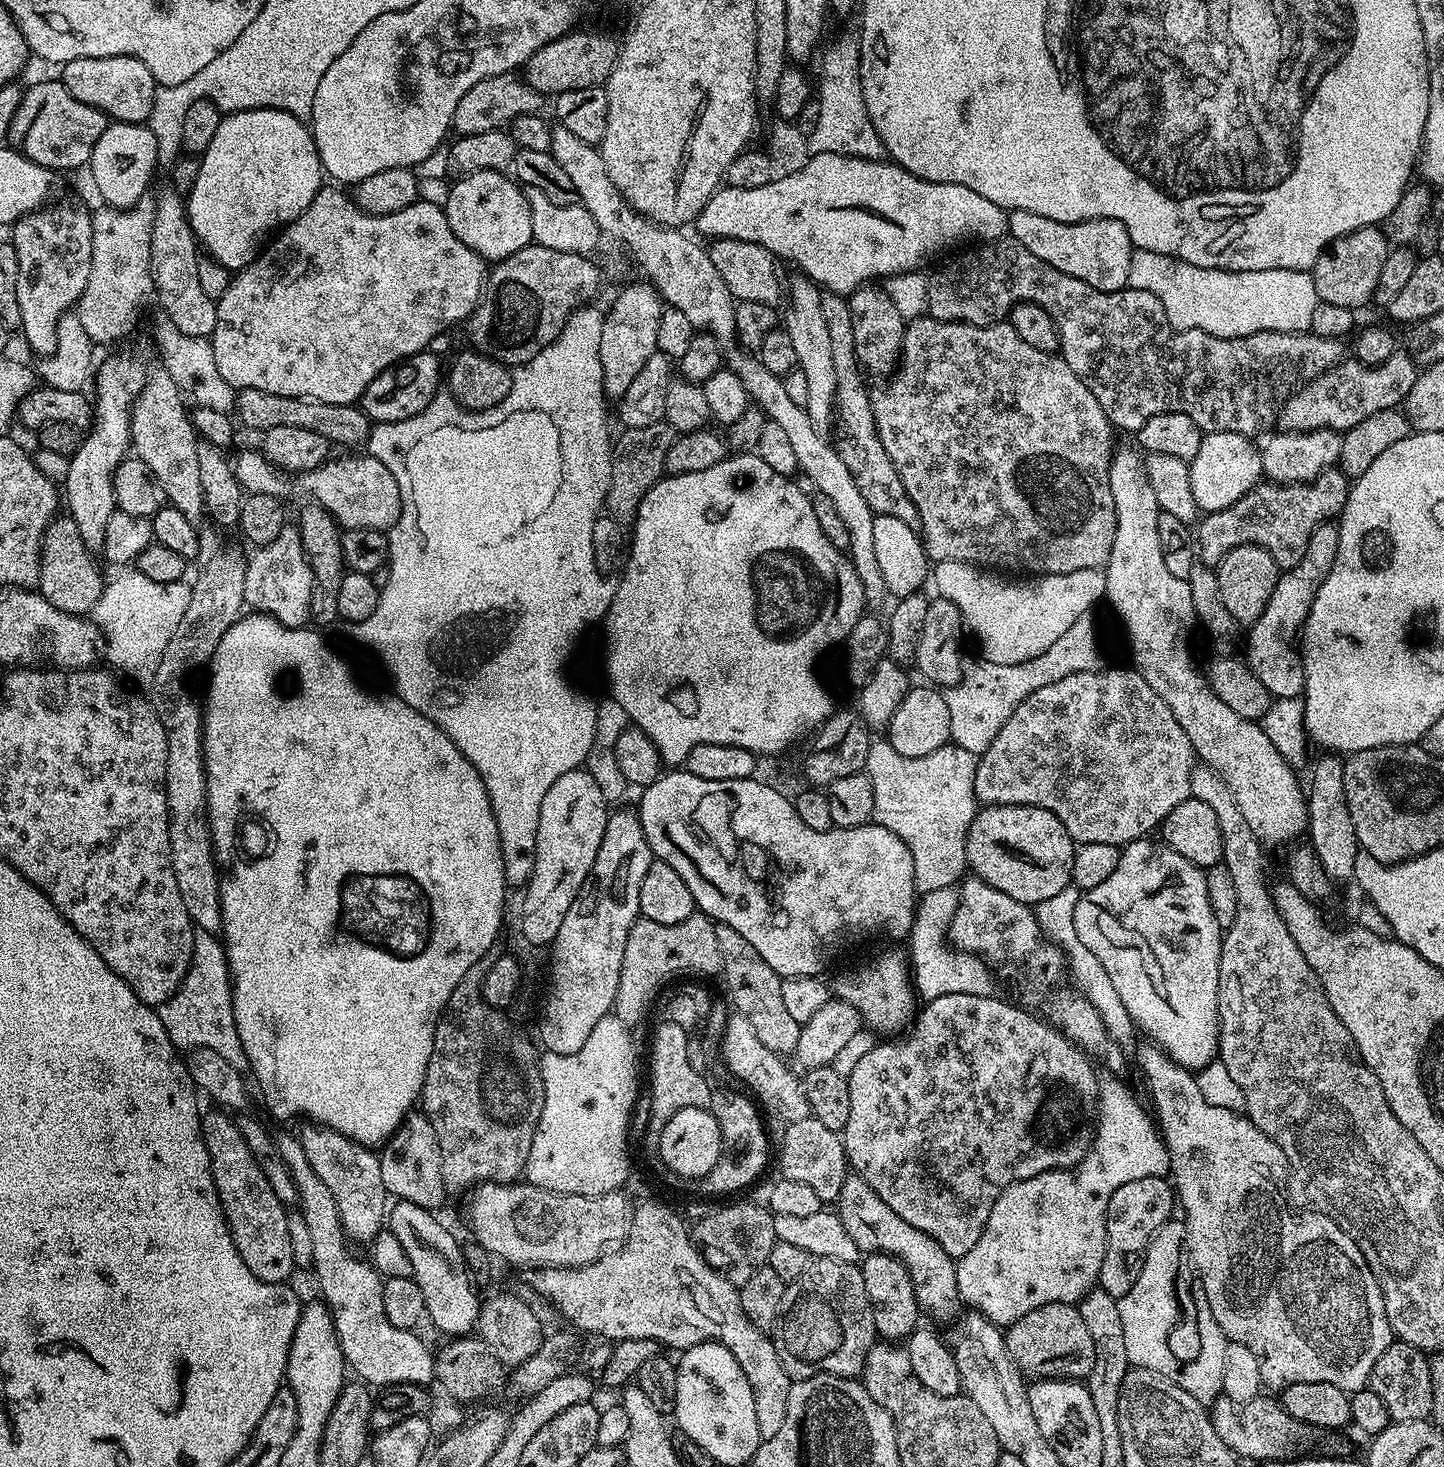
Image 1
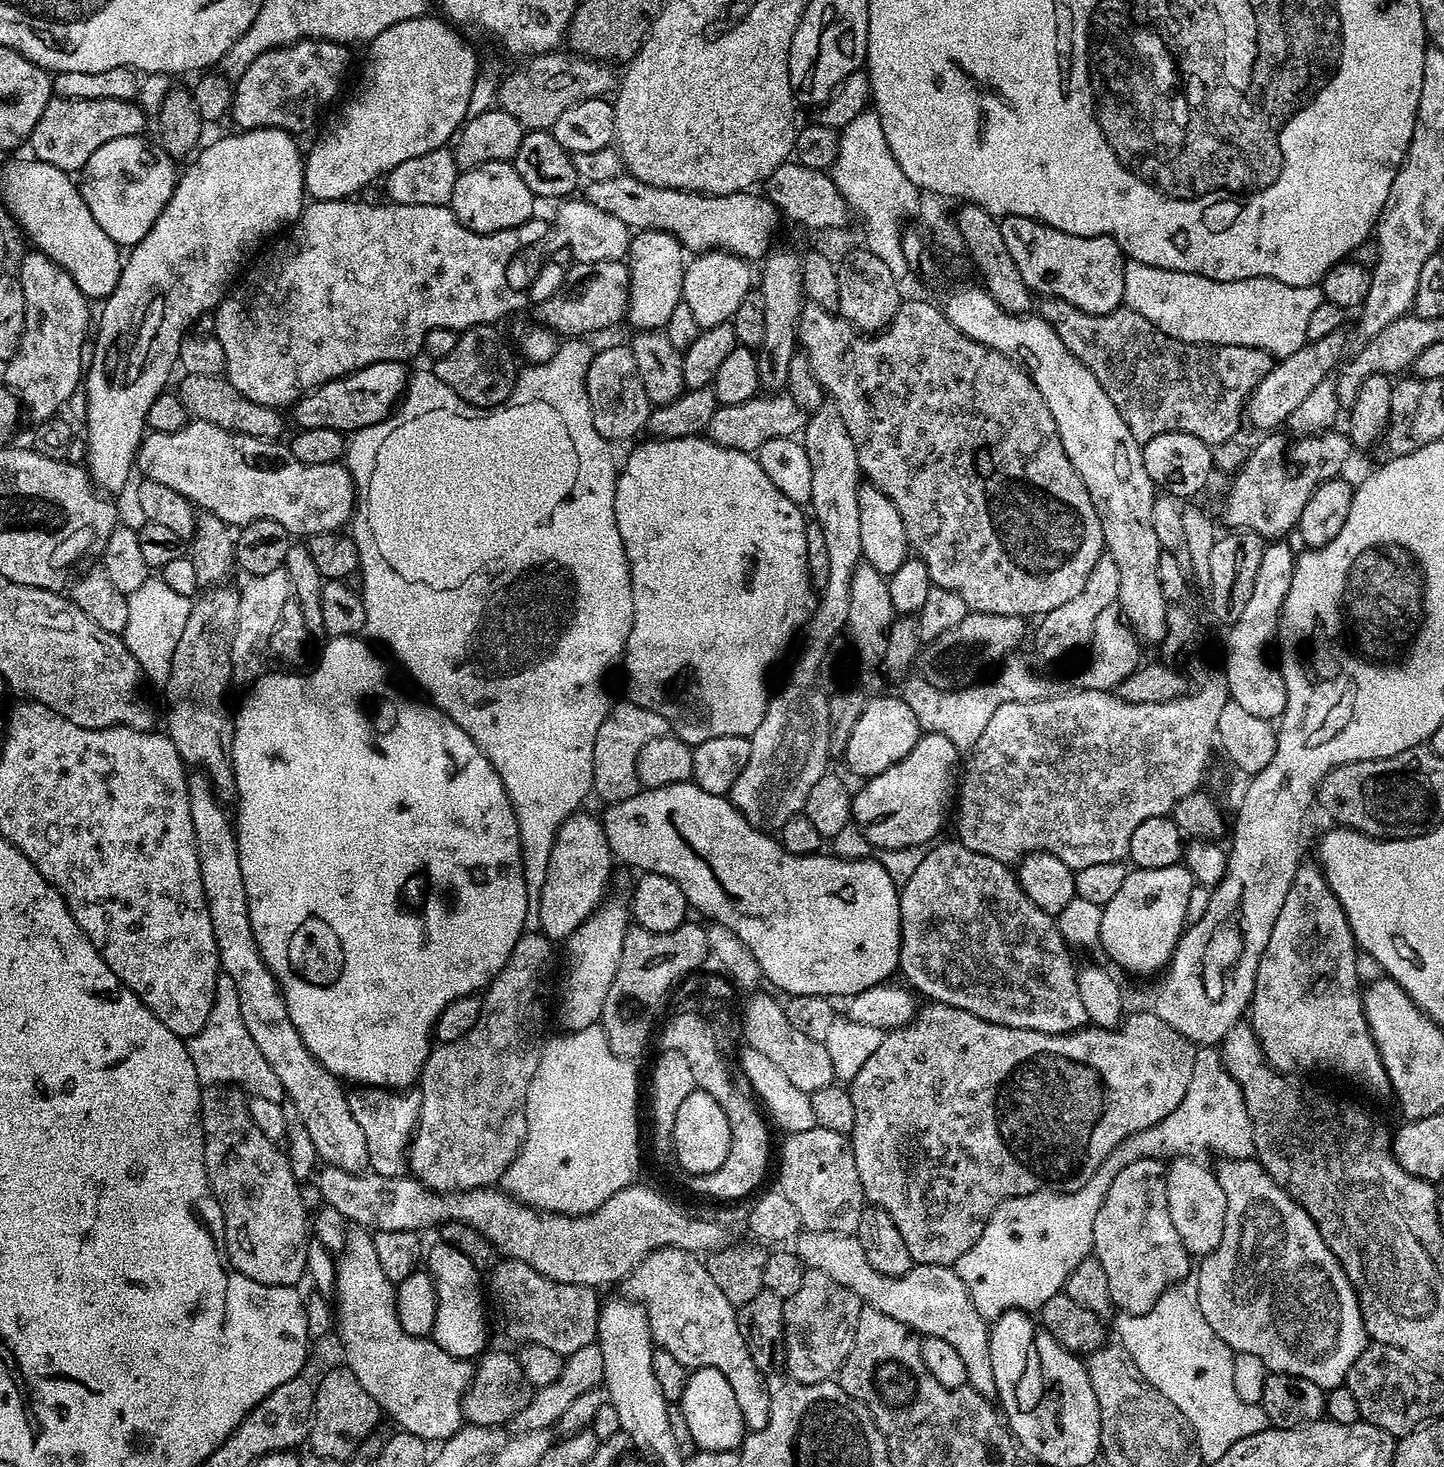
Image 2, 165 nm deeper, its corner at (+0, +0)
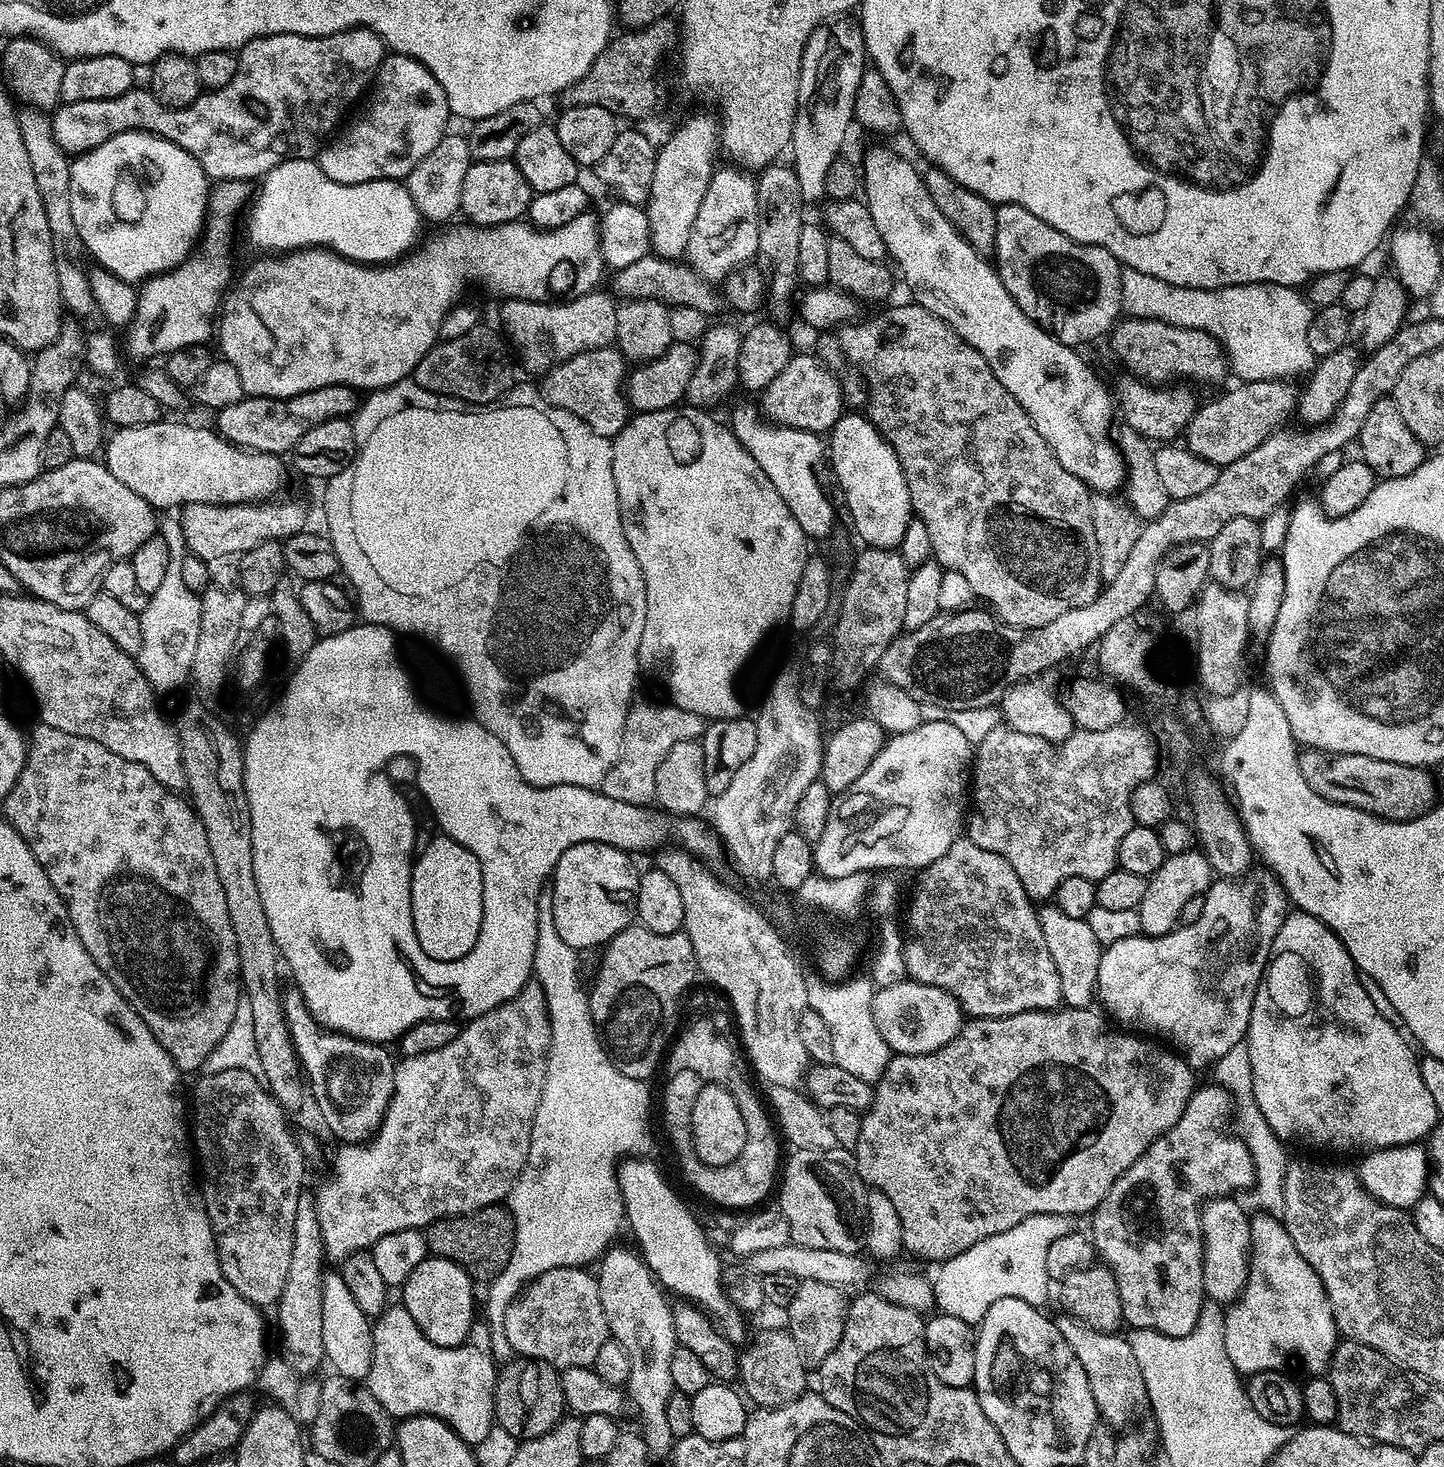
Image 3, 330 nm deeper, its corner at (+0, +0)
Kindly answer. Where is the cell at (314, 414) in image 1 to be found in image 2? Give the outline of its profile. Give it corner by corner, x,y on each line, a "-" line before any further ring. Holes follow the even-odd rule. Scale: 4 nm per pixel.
185,373
182,378
180,386
176,388
176,393
186,406
189,417
221,426
227,432
264,439
276,440
281,437
279,435
284,430
284,420
281,416
283,413
279,409
266,407
264,404
246,398
244,394
234,389
227,377

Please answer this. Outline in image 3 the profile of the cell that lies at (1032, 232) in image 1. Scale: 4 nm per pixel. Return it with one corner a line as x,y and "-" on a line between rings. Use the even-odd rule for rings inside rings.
1001,204
996,209
996,250
994,253
994,264
999,271
1000,281
1006,286
1010,298
1014,298
1014,302
1018,302
1022,314
1026,314
1038,326
1046,329
1051,336
1058,338
1058,342
1073,346
1088,344
1091,340
1098,339
1099,336
1107,337
1117,321
1121,319
1122,282
1120,281
1120,273
1122,271
1122,265
1119,260
1114,258
1114,254
1110,254
1110,250
1106,250
1102,246
1083,244
1077,240
1071,240
1069,236
1062,234
1058,230
1054,230
1054,226
1042,222
1042,218
1030,214
1030,210
1026,210
1022,206
1018,206
1017,204

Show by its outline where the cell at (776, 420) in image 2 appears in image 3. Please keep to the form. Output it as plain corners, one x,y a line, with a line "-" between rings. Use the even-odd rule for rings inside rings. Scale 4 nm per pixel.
793,354
786,370
766,386
758,400
763,415
782,428
797,428
803,432
831,433
832,427
846,412
846,393
815,354
-
761,399
761,400
760,400

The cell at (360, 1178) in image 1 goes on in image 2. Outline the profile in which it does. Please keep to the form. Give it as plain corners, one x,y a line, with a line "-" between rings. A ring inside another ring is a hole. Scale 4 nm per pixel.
203,774
189,775
188,797
210,926
214,926
214,942
218,942
223,975
228,976
238,990
242,1022
246,1022
250,1038
254,1038
258,1050
262,1050
262,1058
270,1062
270,1070
278,1074
285,1097
298,1106
298,1114
302,1114
302,1122
314,1142
317,1157
329,1168
359,1174
368,1168
366,1138
358,1122
354,1122
354,1114
350,1114
345,1085
327,1072
302,1042
296,1027
290,1022
278,982
258,950
258,942
250,926
242,866
238,866
236,834
229,815
227,818
224,814
225,805
218,799
212,781

